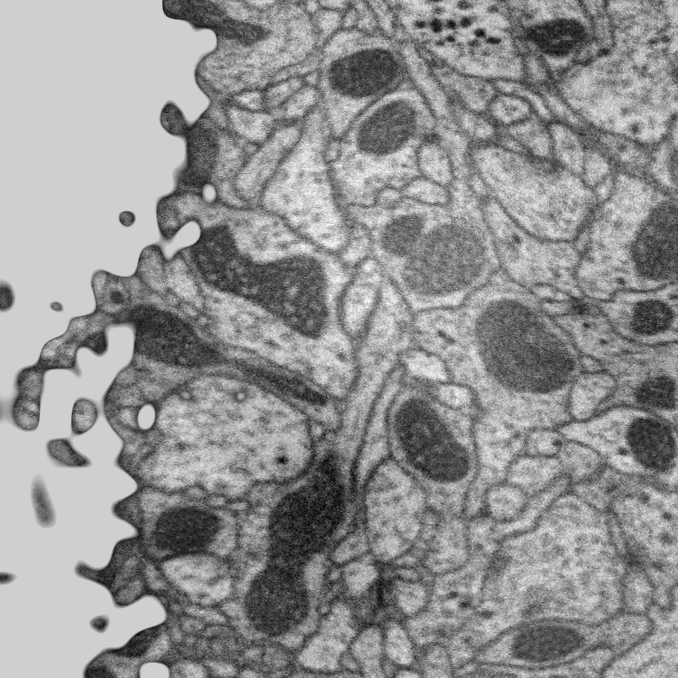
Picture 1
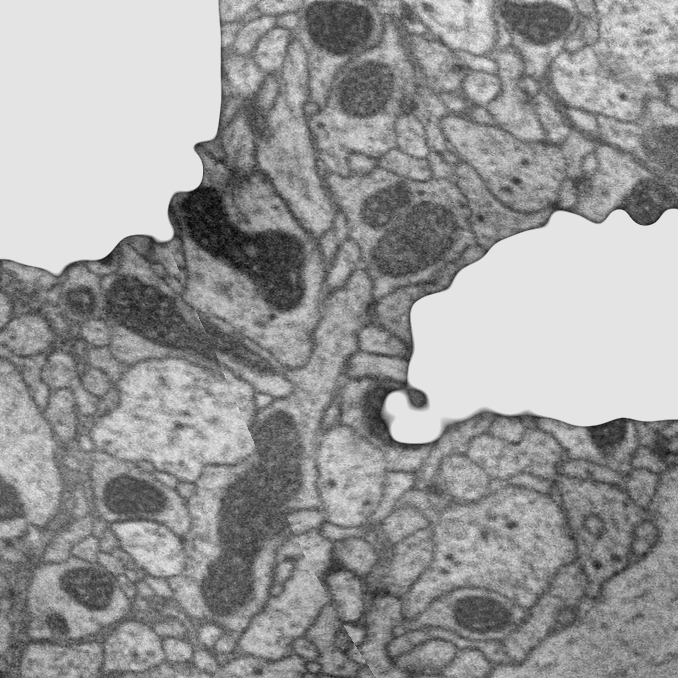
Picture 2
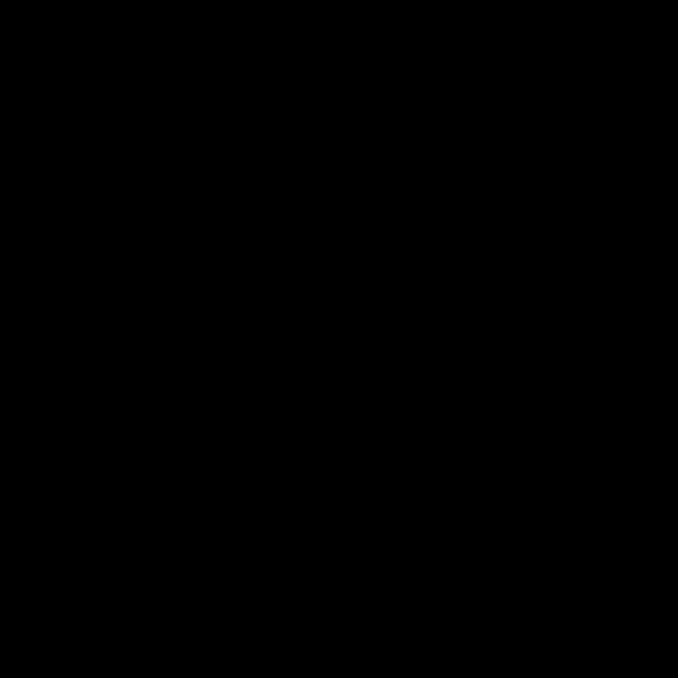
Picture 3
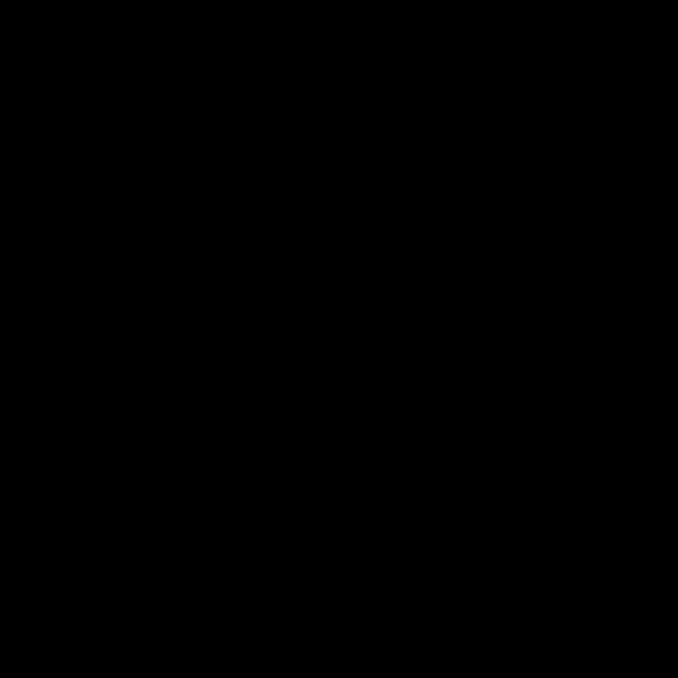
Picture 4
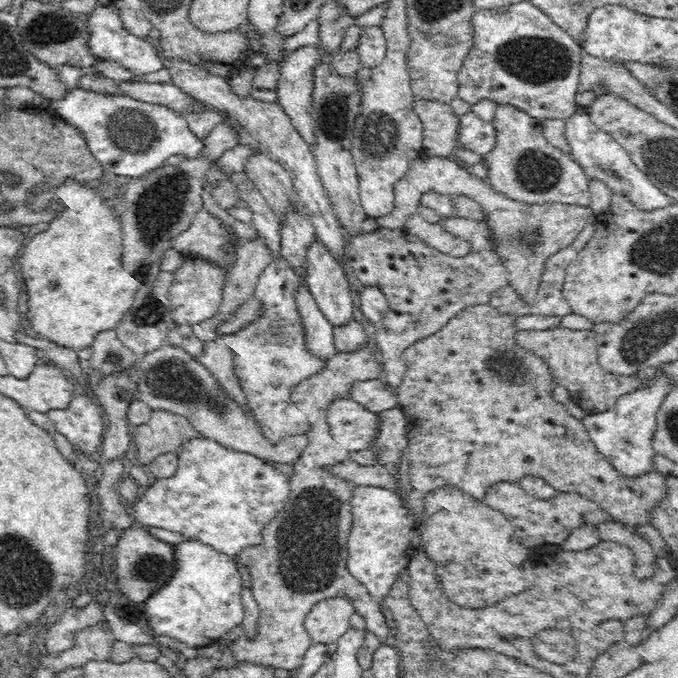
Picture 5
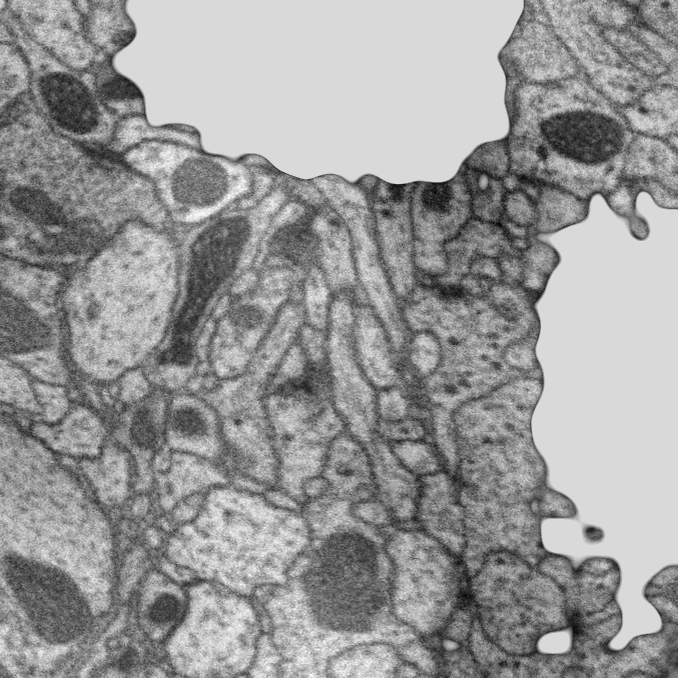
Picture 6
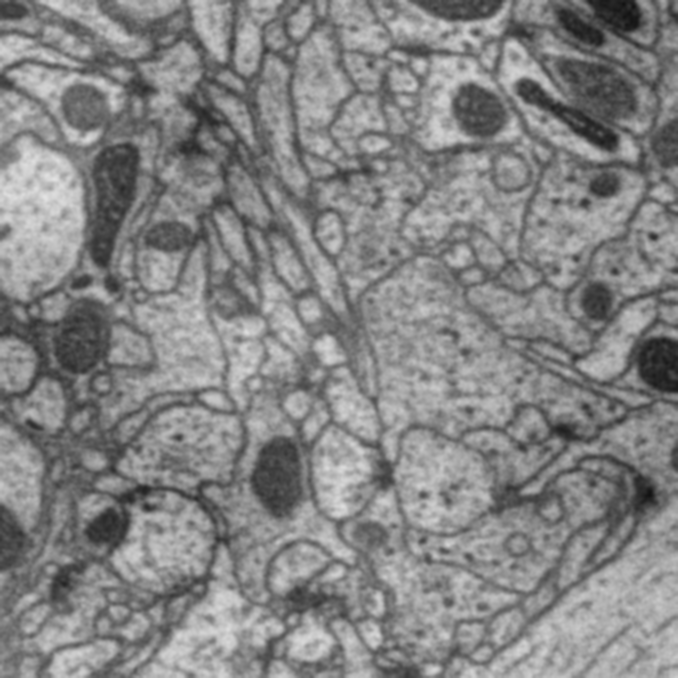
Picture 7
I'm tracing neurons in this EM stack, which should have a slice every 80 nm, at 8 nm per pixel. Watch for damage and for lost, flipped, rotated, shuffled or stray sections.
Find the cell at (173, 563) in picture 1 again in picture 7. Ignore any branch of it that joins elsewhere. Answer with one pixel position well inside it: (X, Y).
(170, 541)

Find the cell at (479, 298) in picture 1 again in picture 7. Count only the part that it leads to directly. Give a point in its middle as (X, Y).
(440, 365)

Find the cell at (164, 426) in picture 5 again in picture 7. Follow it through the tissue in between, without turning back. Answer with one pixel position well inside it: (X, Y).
(190, 357)

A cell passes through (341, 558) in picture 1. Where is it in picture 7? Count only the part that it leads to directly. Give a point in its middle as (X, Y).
(294, 567)

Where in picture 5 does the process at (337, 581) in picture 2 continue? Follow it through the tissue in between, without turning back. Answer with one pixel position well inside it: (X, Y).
(385, 664)

